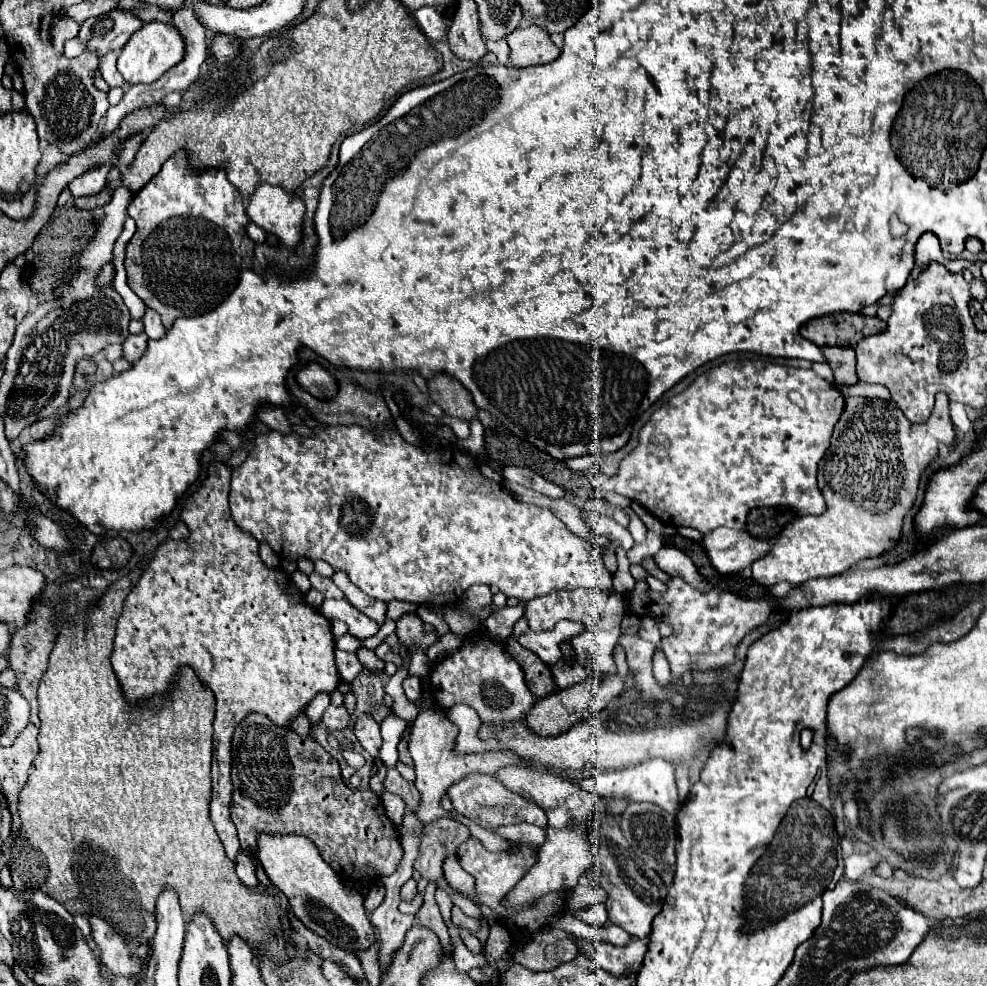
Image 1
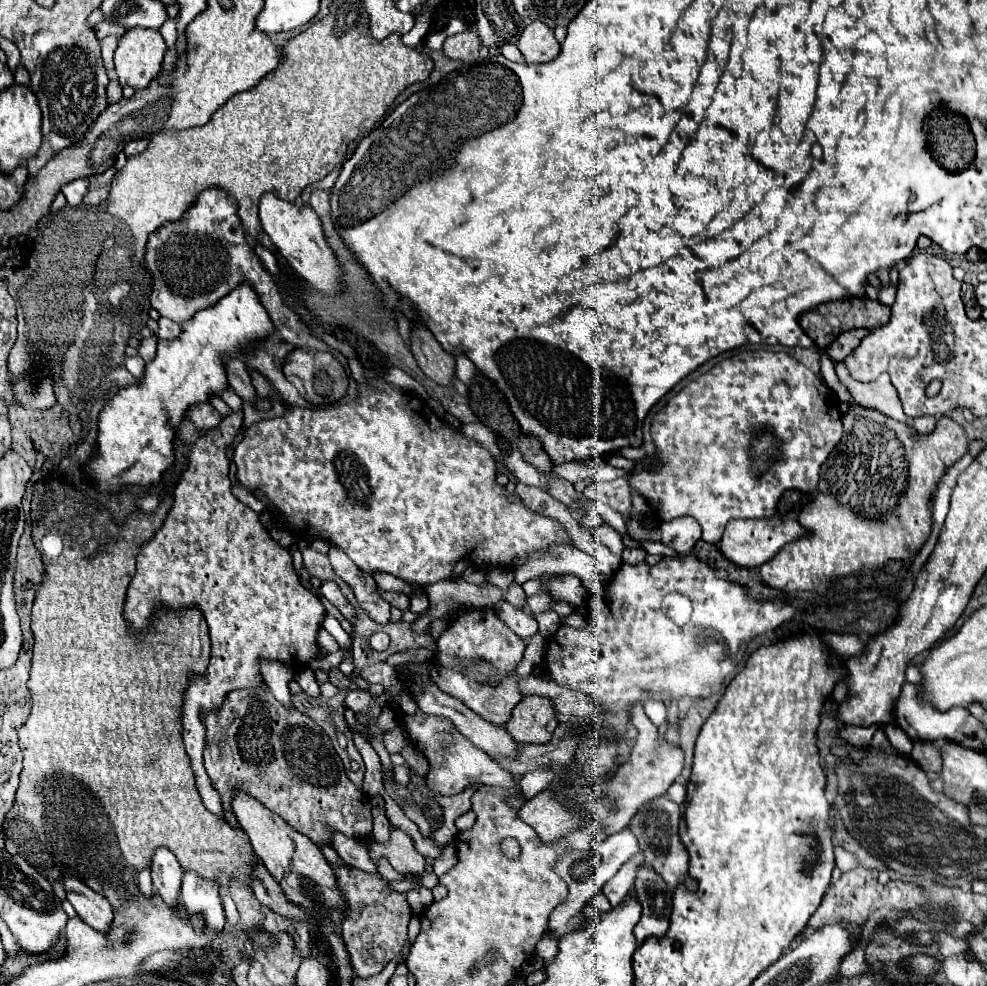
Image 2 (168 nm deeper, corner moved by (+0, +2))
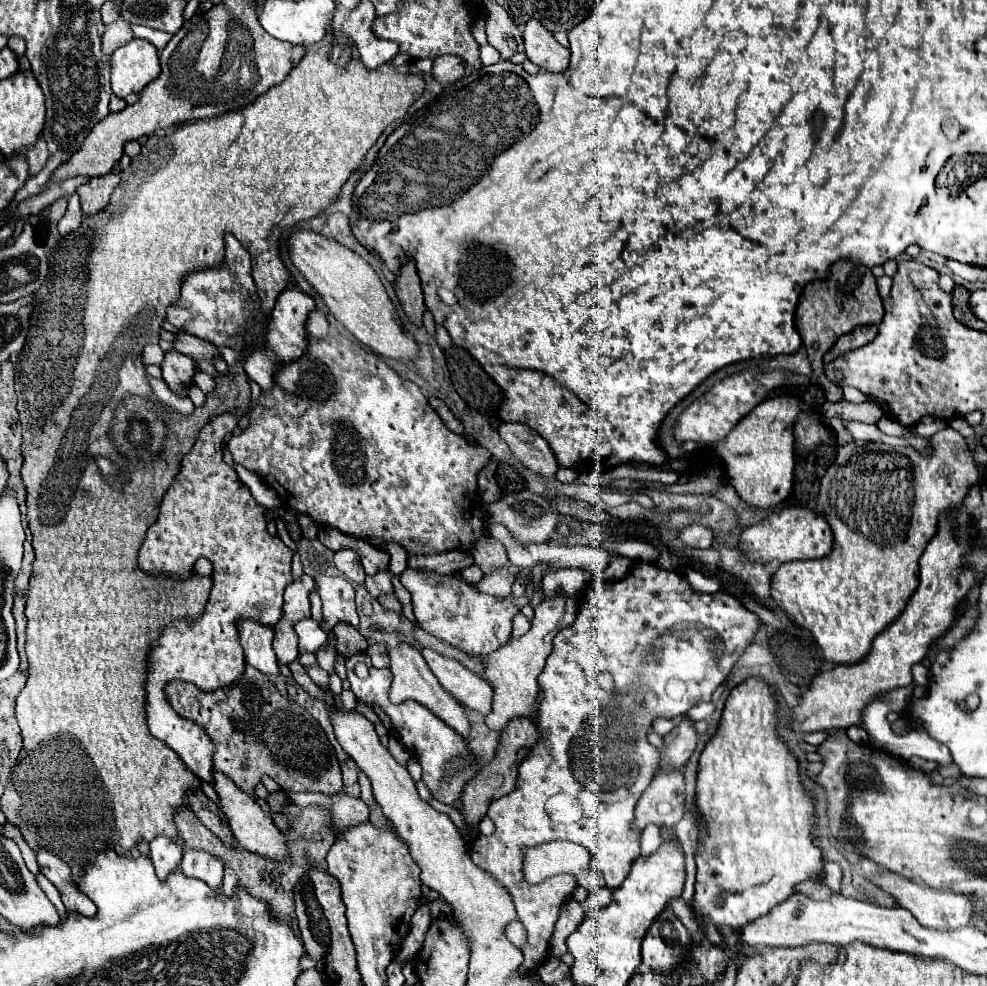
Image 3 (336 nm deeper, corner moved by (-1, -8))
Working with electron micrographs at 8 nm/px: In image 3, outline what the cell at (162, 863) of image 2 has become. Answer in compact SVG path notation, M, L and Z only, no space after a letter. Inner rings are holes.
M157 836L151 840L151 860L155 864L157 876L167 878L173 870L177 870L179 860L183 854L183 840L177 838L167 838L167 836Z

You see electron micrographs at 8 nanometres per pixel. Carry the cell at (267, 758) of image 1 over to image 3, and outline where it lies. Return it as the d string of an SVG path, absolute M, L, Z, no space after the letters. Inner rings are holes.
M245 664L243 674L233 684L213 692L199 690L191 682L171 680L165 686L165 698L179 716L197 722L199 726L205 726L207 734L211 736L217 748L213 756L213 768L227 774L249 796L255 796L255 784L261 780L263 774L269 774L285 790L305 790L305 792L319 790L323 794L337 794L343 790L341 770L335 758L335 750L329 744L319 722L303 706L279 694L275 684L251 664Z

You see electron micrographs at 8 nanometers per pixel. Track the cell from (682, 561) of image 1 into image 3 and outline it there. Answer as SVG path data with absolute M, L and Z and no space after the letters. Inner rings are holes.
M693 524L681 532L681 540L689 546L695 546L695 548L709 548L713 544L713 530Z

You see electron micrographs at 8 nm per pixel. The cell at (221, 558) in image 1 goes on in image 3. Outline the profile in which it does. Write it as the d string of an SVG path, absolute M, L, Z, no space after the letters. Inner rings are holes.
M219 414L209 424L205 424L195 440L195 446L191 452L187 452L181 460L181 468L169 486L169 490L163 496L163 502L159 506L157 522L147 530L147 538L139 550L139 566L145 572L161 574L161 570L169 570L171 574L187 574L195 560L205 556L213 564L213 588L205 606L205 612L199 620L187 622L187 620L175 620L173 626L165 626L161 632L161 638L153 644L147 660L147 682L145 682L145 714L147 714L147 726L151 734L159 740L163 740L169 748L173 748L181 758L183 764L193 770L195 776L201 780L209 780L211 768L213 768L213 752L209 736L201 727L195 727L195 722L181 718L175 714L175 710L169 706L169 702L163 696L163 688L169 680L195 680L195 686L201 686L201 690L215 690L221 686L229 686L235 678L241 676L241 670L245 668L245 656L243 648L239 644L239 632L237 632L237 620L251 618L267 626L275 626L279 618L283 616L283 590L291 578L291 550L277 538L267 532L265 526L265 508L255 502L249 488L239 480L233 466L227 466L221 452L223 438L233 432L237 426L237 418L231 414Z

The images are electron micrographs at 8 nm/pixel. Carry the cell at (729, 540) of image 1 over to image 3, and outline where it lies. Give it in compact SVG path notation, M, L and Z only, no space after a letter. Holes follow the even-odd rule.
M785 506L779 512L769 514L759 524L745 528L739 536L737 546L747 554L753 562L771 562L771 560L809 560L809 558L823 558L831 552L833 546L833 532L829 522L823 514L805 508L805 506Z

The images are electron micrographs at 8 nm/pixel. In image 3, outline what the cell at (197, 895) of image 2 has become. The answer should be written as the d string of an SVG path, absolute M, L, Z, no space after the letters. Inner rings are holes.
M185 850L179 868L183 870L183 874L201 878L203 882L209 882L209 886L213 888L221 888L223 884L223 862L211 852Z

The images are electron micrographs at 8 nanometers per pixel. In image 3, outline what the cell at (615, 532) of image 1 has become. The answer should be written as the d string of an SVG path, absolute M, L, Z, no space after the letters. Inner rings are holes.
M503 422L499 426L499 436L507 442L513 456L521 460L527 470L539 472L547 478L555 476L557 460L553 458L549 444L529 426L519 422Z

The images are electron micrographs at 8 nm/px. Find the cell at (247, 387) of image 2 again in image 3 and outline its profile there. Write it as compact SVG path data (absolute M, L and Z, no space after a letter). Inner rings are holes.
M179 334L173 346L175 346L175 350L179 350L185 356L195 356L195 358L201 358L201 360L207 360L207 362L213 356L221 356L219 350L213 344L209 344L207 340L201 340L193 334Z

